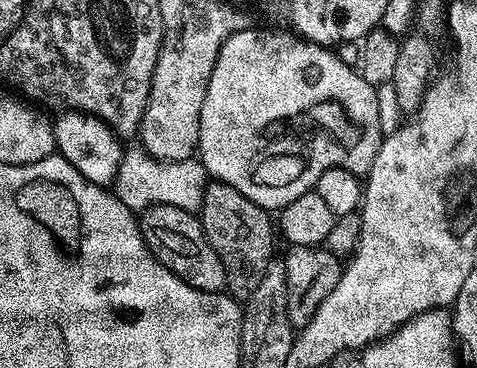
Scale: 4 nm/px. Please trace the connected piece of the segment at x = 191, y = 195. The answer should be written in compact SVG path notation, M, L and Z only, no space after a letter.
M143 147L135 148L129 148L120 160L114 182L116 198L133 211L143 211L149 205L169 205L185 209L187 213L196 213L210 180L203 163L198 159L163 161L152 157Z

